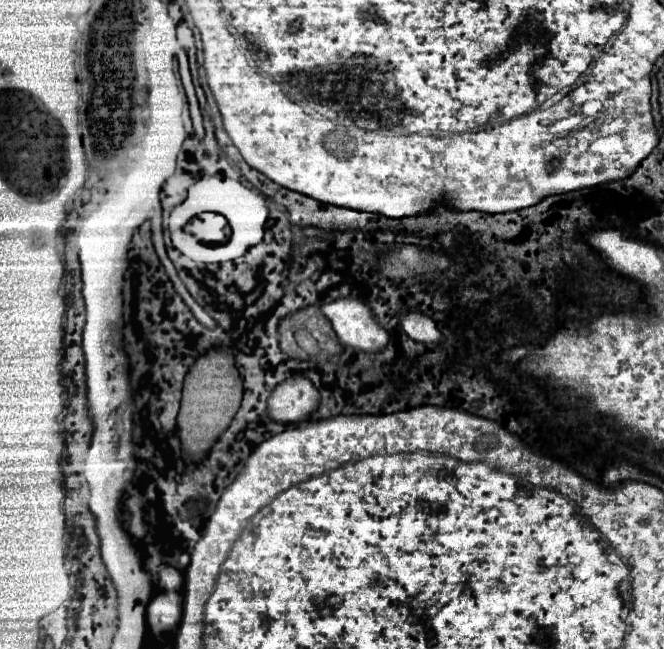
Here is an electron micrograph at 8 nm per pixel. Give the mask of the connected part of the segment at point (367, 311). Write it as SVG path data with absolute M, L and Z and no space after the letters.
M336 299L322 305L340 343L360 351L380 351L388 343L388 331L374 319L372 309L360 299Z

